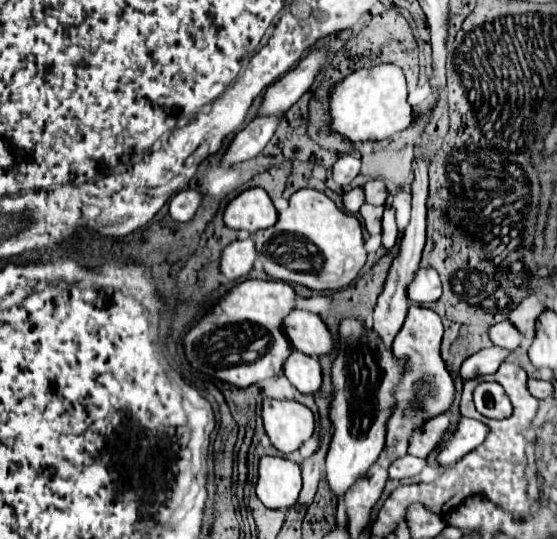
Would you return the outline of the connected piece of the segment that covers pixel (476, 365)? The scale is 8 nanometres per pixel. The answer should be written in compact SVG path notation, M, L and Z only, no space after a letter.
M491 346L491 348L485 348L477 354L473 354L471 358L467 358L461 366L461 378L467 380L467 378L475 378L479 374L493 374L497 372L497 368L501 366L501 362L511 354L513 350L507 350L507 348L501 348L501 346Z

